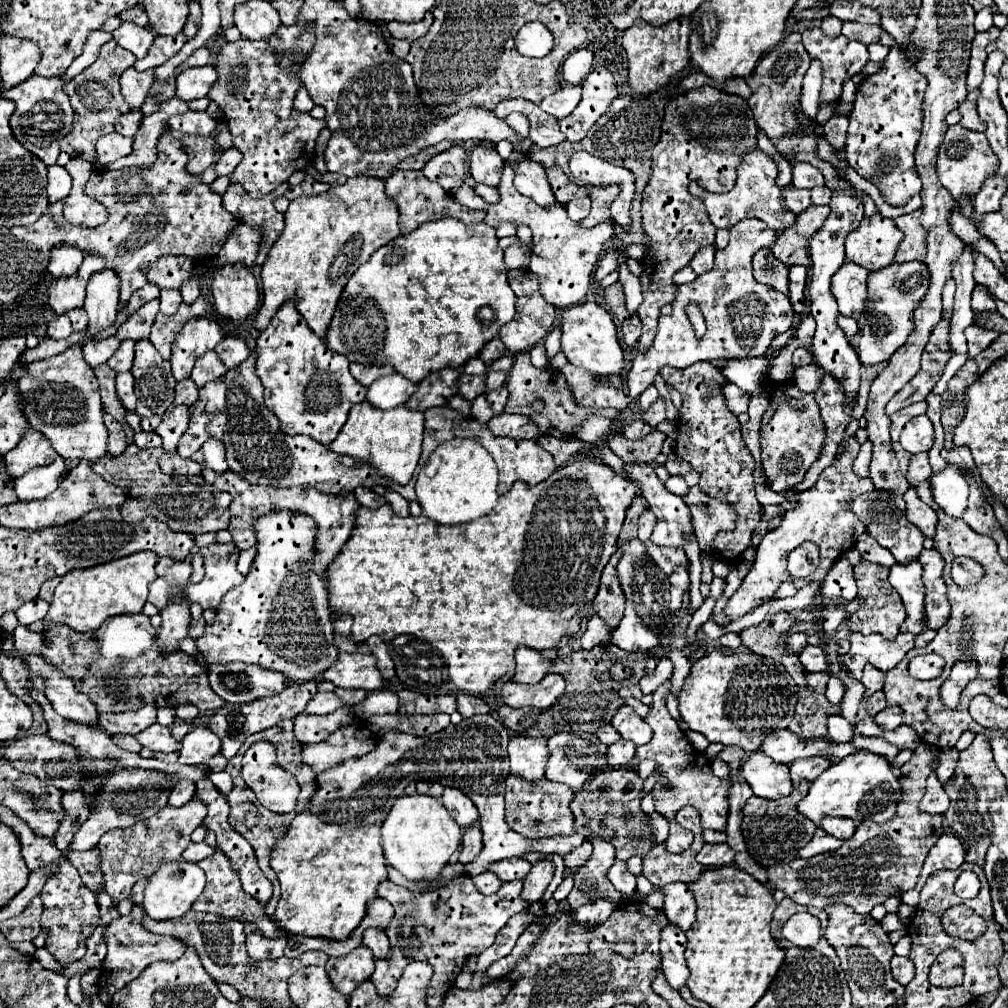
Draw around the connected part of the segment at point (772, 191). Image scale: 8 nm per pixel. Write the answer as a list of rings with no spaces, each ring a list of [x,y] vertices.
[[[753,148],[741,156],[741,164],[737,166],[737,182],[731,192],[727,194],[709,194],[696,182],[691,182],[689,191],[694,196],[701,196],[711,222],[715,228],[731,228],[743,218],[759,218],[773,230],[783,230],[785,226],[793,224],[795,214],[785,210],[785,204],[781,202],[781,188],[775,184],[777,178],[777,162],[763,150]]]

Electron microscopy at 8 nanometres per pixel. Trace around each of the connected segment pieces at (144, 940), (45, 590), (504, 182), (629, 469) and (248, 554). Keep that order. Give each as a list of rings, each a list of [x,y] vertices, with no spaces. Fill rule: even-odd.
[[[133,906],[129,916],[121,916],[115,918],[113,922],[109,922],[105,926],[105,938],[103,942],[107,944],[107,956],[103,960],[101,966],[101,976],[99,976],[99,998],[101,1002],[109,1004],[109,998],[121,990],[127,982],[131,982],[133,978],[137,978],[137,974],[141,974],[143,968],[147,968],[153,962],[165,960],[165,962],[175,962],[183,956],[185,952],[185,944],[177,938],[169,938],[169,936],[161,936],[161,934],[153,934],[149,930],[143,928],[143,910],[141,906]]]
[[[51,578],[49,582],[45,582],[45,584],[41,586],[39,598],[41,598],[41,600],[45,600],[45,602],[51,602],[53,592],[55,592],[55,588],[57,588],[57,584],[59,584],[59,582],[61,582],[61,578]]]
[[[515,152],[511,153],[503,170],[503,178],[499,184],[499,192],[501,192],[501,202],[499,204],[485,204],[469,184],[461,184],[459,188],[455,188],[453,192],[449,192],[453,198],[457,198],[459,204],[463,204],[465,208],[481,208],[487,212],[485,224],[497,228],[501,222],[523,222],[531,228],[533,232],[533,256],[531,256],[531,264],[529,270],[533,274],[537,274],[539,278],[539,290],[541,296],[551,304],[551,306],[573,306],[577,302],[583,302],[587,290],[589,290],[589,282],[591,282],[591,274],[593,268],[597,264],[597,260],[601,258],[603,246],[605,242],[615,234],[613,230],[613,222],[601,222],[593,228],[583,228],[581,224],[573,222],[567,216],[567,210],[563,204],[553,204],[549,208],[541,208],[537,202],[533,202],[531,198],[519,194],[513,186],[513,164],[523,158],[528,157],[527,153]]]
[[[625,462],[623,468],[625,468],[625,474],[627,474],[633,482],[639,484],[639,488],[641,488],[641,496],[649,502],[651,510],[655,512],[655,516],[657,516],[657,520],[659,520],[657,526],[655,526],[655,532],[653,532],[651,540],[653,540],[655,544],[659,544],[659,546],[683,548],[685,542],[687,542],[685,536],[687,536],[687,534],[693,534],[693,524],[691,524],[689,508],[685,506],[685,502],[683,502],[679,496],[667,492],[667,488],[663,486],[663,482],[655,476],[651,464],[643,464],[643,462]]]
[[[249,548],[249,550],[243,550],[241,554],[239,554],[239,560],[237,560],[237,570],[239,572],[247,572],[249,568],[251,568],[251,564],[253,564],[253,558],[255,558],[255,548]]]

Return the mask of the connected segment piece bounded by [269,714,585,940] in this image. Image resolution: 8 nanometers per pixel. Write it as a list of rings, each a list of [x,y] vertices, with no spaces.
[[[489,714],[465,718],[461,724],[449,724],[445,730],[435,732],[431,736],[419,738],[401,732],[387,732],[381,736],[377,748],[367,754],[367,758],[359,760],[345,760],[321,774],[317,774],[317,792],[313,794],[307,808],[291,822],[285,836],[281,836],[271,852],[269,866],[275,870],[279,884],[281,884],[281,900],[273,914],[273,922],[277,928],[285,930],[287,934],[303,934],[303,936],[321,936],[333,940],[345,940],[363,920],[365,906],[369,900],[377,898],[375,890],[379,882],[387,880],[387,866],[383,858],[383,850],[379,844],[379,830],[393,806],[395,798],[403,796],[405,786],[413,780],[429,780],[439,782],[443,786],[453,786],[465,792],[479,810],[479,826],[483,832],[483,850],[465,864],[465,874],[481,874],[493,862],[513,856],[525,856],[527,852],[541,852],[541,854],[559,854],[565,856],[567,850],[577,848],[584,842],[585,836],[573,832],[569,836],[549,836],[549,838],[535,838],[529,840],[505,826],[503,820],[503,788],[505,778],[509,776],[509,758],[505,756],[509,744],[509,730],[501,720],[495,720]]]

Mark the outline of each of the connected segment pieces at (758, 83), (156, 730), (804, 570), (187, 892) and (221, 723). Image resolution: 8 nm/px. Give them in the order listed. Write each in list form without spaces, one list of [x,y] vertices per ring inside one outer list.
[[[791,32],[783,38],[781,44],[777,44],[771,52],[767,52],[761,62],[757,64],[753,76],[749,76],[745,82],[751,88],[751,96],[747,100],[749,108],[755,114],[755,122],[761,130],[767,132],[771,142],[777,142],[785,132],[797,132],[797,110],[795,104],[801,94],[801,82],[805,72],[809,70],[811,58],[807,50],[803,48],[801,34]]]
[[[153,724],[147,730],[143,730],[141,734],[135,736],[137,742],[153,752],[177,752],[179,744],[173,740],[169,728],[161,726],[161,724]]]
[[[805,542],[789,554],[789,574],[793,578],[807,578],[819,564],[819,550],[813,542]]]
[[[185,860],[161,862],[161,866],[147,878],[145,894],[143,894],[145,896],[143,898],[143,910],[153,920],[179,918],[191,910],[191,904],[203,892],[203,886],[205,886],[205,874],[196,863]]]
[[[295,682],[285,692],[277,694],[273,698],[261,698],[261,702],[251,702],[251,704],[241,704],[241,706],[225,704],[221,710],[217,710],[209,718],[207,726],[209,726],[209,730],[213,734],[217,734],[221,738],[221,754],[229,760],[229,758],[233,758],[239,752],[239,748],[241,748],[241,744],[245,742],[247,736],[251,736],[255,732],[263,732],[267,728],[273,728],[273,726],[277,726],[285,718],[295,718],[297,714],[303,712],[305,704],[315,694],[317,694],[317,684],[315,682],[301,682],[301,684]]]

